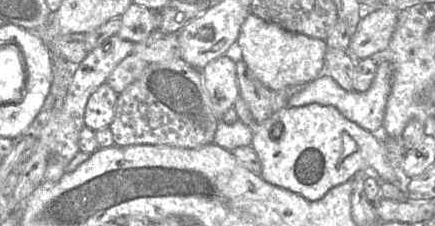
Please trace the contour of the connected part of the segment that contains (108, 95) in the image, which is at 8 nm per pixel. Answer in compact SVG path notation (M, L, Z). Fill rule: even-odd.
M105 82L94 91L86 104L85 126L93 131L109 127L112 123L118 100L118 94Z

